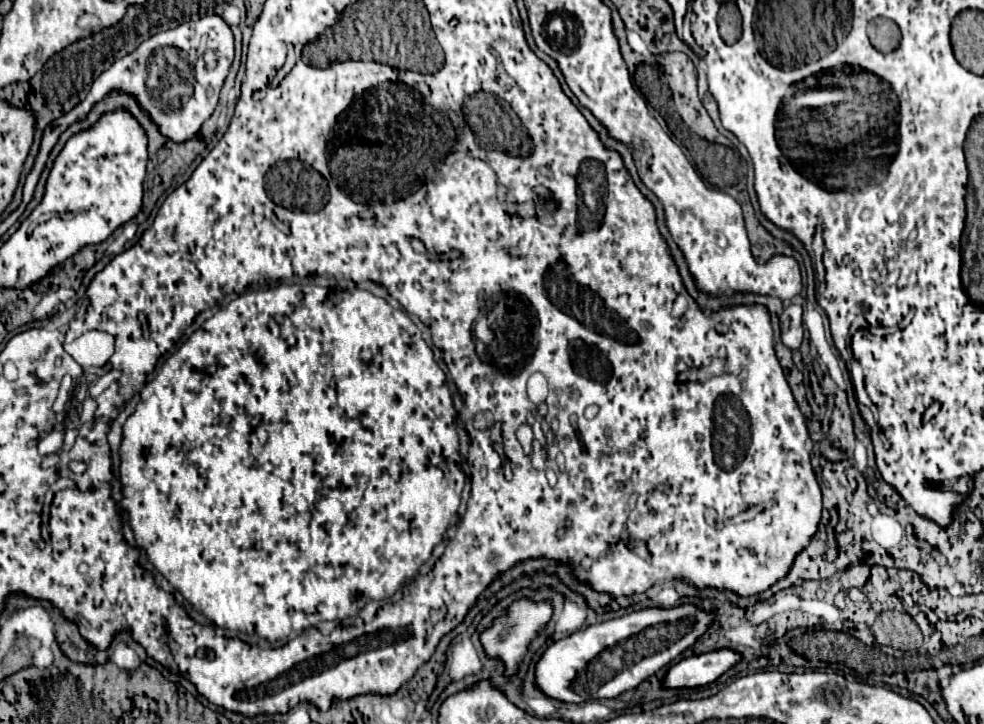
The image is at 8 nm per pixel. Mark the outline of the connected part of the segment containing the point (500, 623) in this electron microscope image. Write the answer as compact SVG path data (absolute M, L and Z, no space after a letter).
M519 598L513 604L509 604L509 608L503 616L495 618L491 622L491 626L485 628L483 634L479 634L479 640L481 640L481 646L487 654L487 658L499 660L503 664L503 676L505 678L511 678L513 674L517 674L521 660L529 648L529 642L535 640L539 630L543 630L547 626L547 622L551 620L551 614L553 614L553 606L549 600L535 602L529 598Z

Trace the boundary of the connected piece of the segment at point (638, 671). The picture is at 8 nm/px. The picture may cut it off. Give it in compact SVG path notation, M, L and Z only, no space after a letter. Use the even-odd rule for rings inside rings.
M681 604L673 608L643 608L601 624L593 624L559 642L553 642L545 650L535 670L537 686L547 696L561 702L579 704L587 700L599 700L599 698L617 698L621 692L639 686L645 678L655 674L659 668L673 662L681 652L693 646L693 642L697 642L697 638L701 638L713 622L715 622L713 612L707 612L695 604Z

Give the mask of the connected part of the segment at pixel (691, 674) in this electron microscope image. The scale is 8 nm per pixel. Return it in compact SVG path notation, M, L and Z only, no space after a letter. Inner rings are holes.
M731 648L713 650L707 654L697 654L683 658L667 672L663 684L667 688L695 688L715 682L721 674L725 674L731 666L741 660L741 654Z

